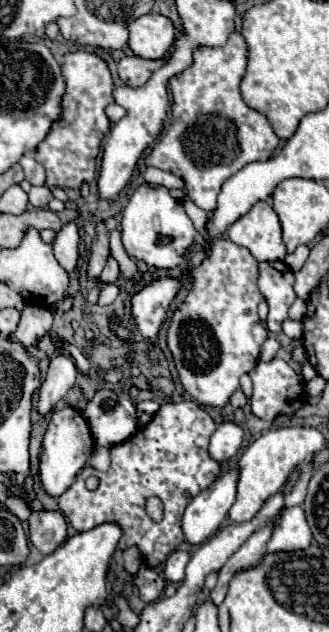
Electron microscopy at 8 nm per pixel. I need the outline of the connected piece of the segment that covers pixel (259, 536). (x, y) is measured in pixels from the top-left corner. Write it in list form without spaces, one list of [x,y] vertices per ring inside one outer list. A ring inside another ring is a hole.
[[[267,525],[267,527],[259,529],[259,531],[255,531],[255,533],[239,547],[239,551],[235,551],[235,553],[227,559],[227,563],[225,563],[225,565],[221,567],[221,571],[219,571],[217,587],[215,587],[215,589],[209,593],[209,597],[207,597],[211,603],[219,605],[219,603],[225,599],[227,585],[229,585],[233,573],[237,573],[237,571],[241,571],[241,569],[247,569],[247,567],[251,567],[251,565],[255,565],[255,563],[259,561],[263,549],[265,549],[265,543],[269,541],[271,531],[273,531],[273,525]]]

